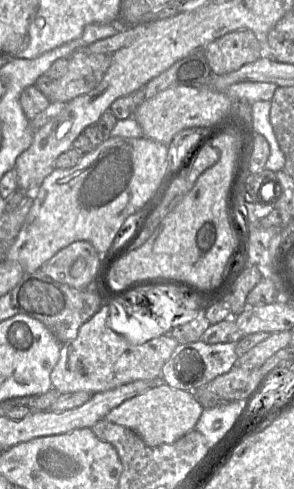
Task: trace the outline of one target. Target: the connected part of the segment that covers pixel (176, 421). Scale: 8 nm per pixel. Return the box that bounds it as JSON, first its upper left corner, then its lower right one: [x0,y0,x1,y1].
[104,383,203,446]

